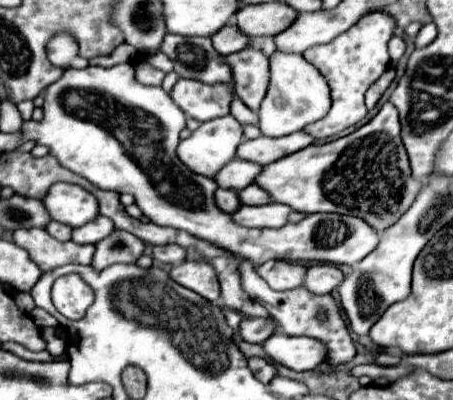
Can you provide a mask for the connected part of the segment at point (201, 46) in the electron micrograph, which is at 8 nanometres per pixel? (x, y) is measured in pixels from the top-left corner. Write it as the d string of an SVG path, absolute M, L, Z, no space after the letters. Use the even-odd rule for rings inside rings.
M165 35L159 47L175 65L175 73L185 79L197 79L207 85L233 85L231 67L225 57L211 47L209 37Z

